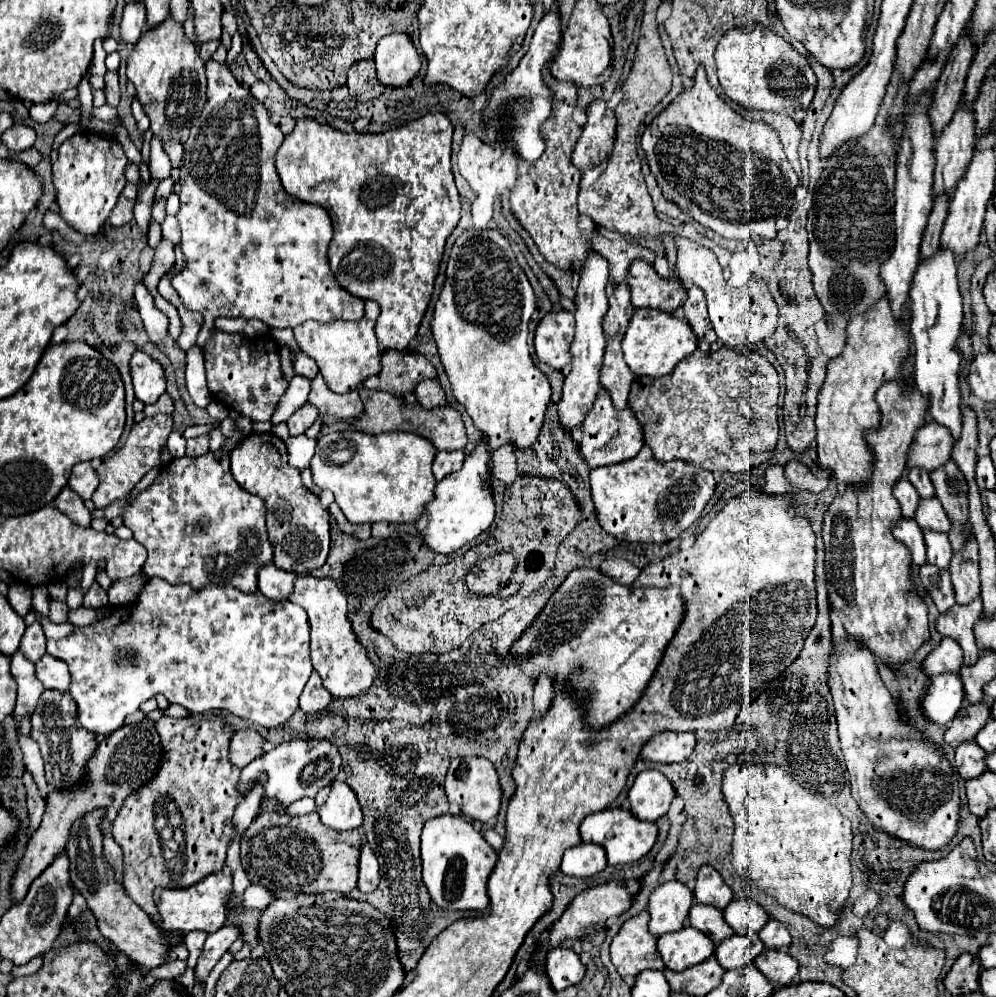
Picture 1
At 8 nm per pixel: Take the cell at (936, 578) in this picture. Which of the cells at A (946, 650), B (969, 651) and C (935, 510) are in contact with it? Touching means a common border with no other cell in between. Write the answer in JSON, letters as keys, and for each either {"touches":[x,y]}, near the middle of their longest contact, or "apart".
{"A":"apart","B":{"touches":[948,610]},"C":"apart"}

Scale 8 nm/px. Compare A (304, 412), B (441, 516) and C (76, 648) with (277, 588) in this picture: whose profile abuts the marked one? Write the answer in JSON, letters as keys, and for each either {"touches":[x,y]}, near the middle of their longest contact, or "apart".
{"A":"apart","B":"apart","C":{"touches":[271,599]}}

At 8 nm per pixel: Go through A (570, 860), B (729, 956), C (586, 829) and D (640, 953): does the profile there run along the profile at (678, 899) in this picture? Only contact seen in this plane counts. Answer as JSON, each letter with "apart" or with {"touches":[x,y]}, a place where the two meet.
{"A":"apart","B":"apart","C":"apart","D":{"touches":[647,925]}}

